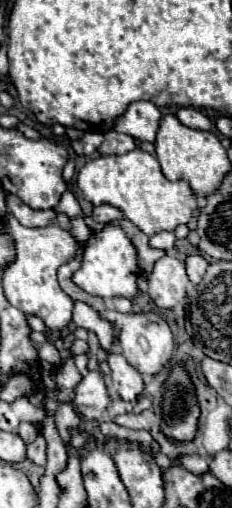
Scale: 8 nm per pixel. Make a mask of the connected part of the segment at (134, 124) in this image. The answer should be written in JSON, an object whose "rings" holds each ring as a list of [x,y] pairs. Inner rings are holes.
{"rings":[[[149,101],[133,103],[125,115],[121,115],[115,123],[115,131],[131,135],[137,141],[155,143],[157,127],[161,121],[161,111]]]}

